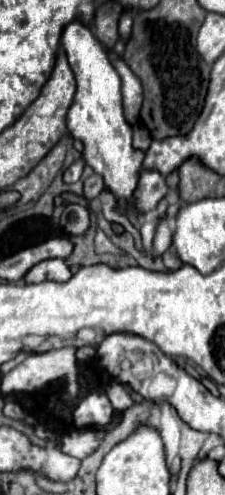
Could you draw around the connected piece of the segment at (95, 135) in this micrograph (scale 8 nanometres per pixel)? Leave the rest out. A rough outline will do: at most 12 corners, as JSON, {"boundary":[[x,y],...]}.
{"boundary":[[80,19],[62,31],[76,75],[68,131],[132,207],[144,151],[122,81]]}

